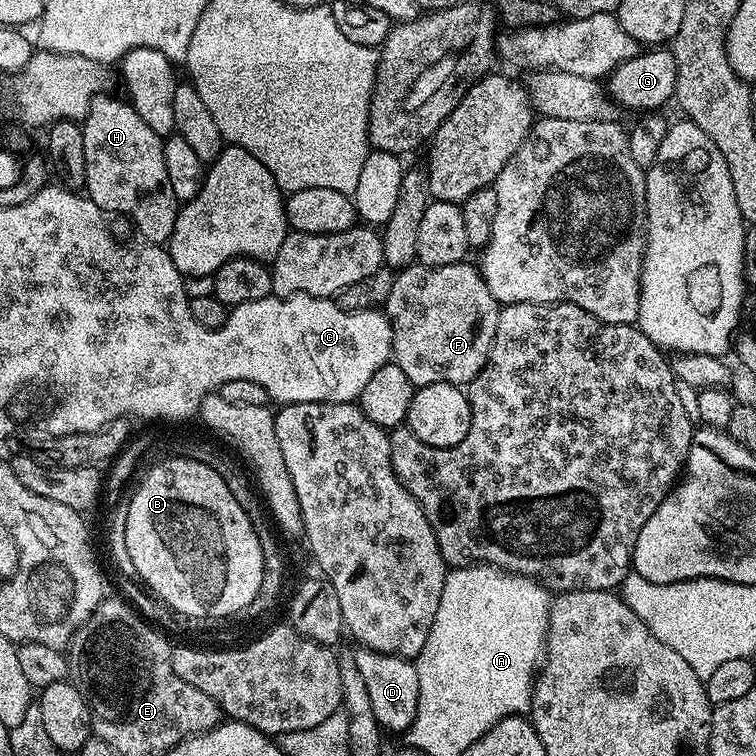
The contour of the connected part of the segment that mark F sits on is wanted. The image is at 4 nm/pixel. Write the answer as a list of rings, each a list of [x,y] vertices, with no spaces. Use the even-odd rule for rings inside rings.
[[[417,262],[408,265],[407,268],[401,268],[396,272],[394,287],[390,290],[390,298],[386,305],[386,315],[392,327],[392,360],[400,367],[402,374],[406,374],[406,378],[410,378],[413,389],[430,386],[431,384],[467,386],[480,373],[482,366],[488,360],[502,305],[496,301],[494,294],[490,294],[490,286],[486,286],[484,276],[480,273],[479,267],[475,263],[468,263],[461,262],[459,264],[451,264],[450,266],[426,266],[425,264]]]

